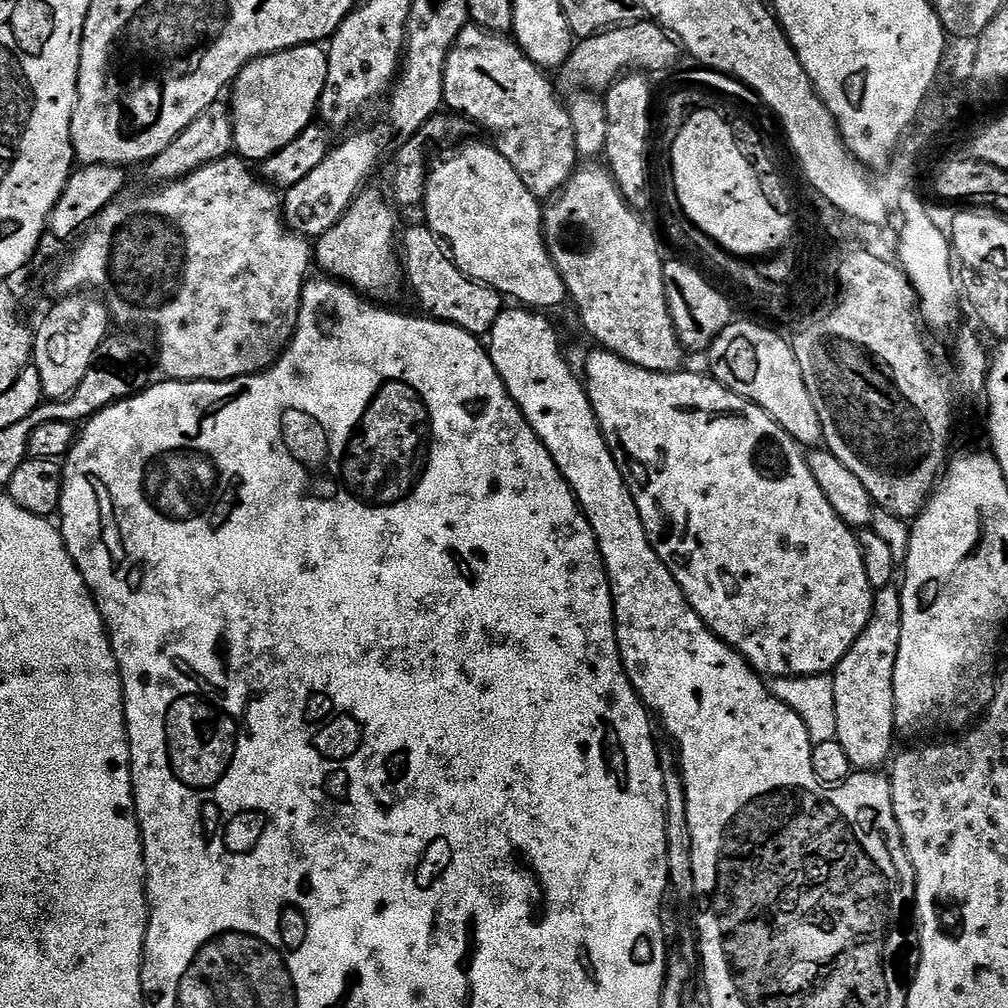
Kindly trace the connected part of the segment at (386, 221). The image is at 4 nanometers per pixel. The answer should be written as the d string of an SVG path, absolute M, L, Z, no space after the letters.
M361 191L342 214L340 221L330 226L330 230L319 236L314 244L314 264L324 271L321 273L347 284L349 288L355 288L376 302L384 302L388 292L392 296L398 295L405 283L400 257L397 255L397 209L390 203L389 197L383 191L380 192Z

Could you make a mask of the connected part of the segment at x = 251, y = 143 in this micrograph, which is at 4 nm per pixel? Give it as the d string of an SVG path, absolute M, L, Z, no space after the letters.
M300 44L296 48L287 48L251 60L238 73L230 88L235 151L245 161L263 162L270 159L278 150L290 146L290 142L294 142L294 138L298 138L298 134L302 134L302 130L306 130L306 126L310 126L317 119L320 95L323 94L326 86L327 69L328 53L320 44Z

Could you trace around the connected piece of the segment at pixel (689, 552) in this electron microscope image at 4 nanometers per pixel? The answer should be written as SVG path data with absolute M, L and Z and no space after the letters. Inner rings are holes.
M593 347L593 352L584 360L583 379L586 381L588 397L600 427L600 433L608 444L610 454L638 506L638 514L642 518L642 526L646 530L646 538L650 546L662 558L672 577L678 581L685 598L700 617L702 622L713 634L732 645L733 650L743 656L746 663L759 672L761 677L775 678L777 676L822 676L831 673L842 662L846 650L854 646L858 634L866 630L872 613L872 598L874 589L866 578L866 566L862 566L860 541L857 533L834 514L834 506L826 502L826 494L822 494L818 482L814 482L814 474L810 474L810 466L805 449L797 444L793 436L786 435L782 426L766 410L762 410L754 402L734 394L724 384L713 380L711 375L690 373L685 370L675 372L651 372L642 366L634 366L626 362L618 354L609 352L606 348ZM770 437L779 446L784 455L782 470L785 478L767 480L756 472L752 464L752 455L756 443L760 439Z

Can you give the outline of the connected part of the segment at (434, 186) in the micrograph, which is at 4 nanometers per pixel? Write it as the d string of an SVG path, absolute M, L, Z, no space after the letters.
M464 142L459 146L453 147L452 152L445 160L440 160L431 165L428 170L428 178L424 182L424 202L422 211L426 219L427 227L431 228L441 241L446 245L451 257L456 261L456 265L472 280L478 280L482 284L489 284L494 290L498 290L501 296L511 298L513 296L515 303L520 306L527 306L532 310L555 310L559 304L565 303L569 299L566 286L562 282L562 278L558 274L558 270L554 266L552 256L548 253L548 245L544 242L544 214L542 211L541 201L534 194L530 194L530 190L526 190L526 182L522 182L522 178L518 178L518 174L514 171L514 166L510 166L510 162L506 162L506 158L502 158L500 151L491 143L489 144L468 144L472 142Z

